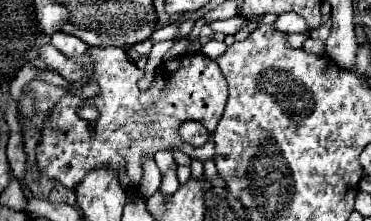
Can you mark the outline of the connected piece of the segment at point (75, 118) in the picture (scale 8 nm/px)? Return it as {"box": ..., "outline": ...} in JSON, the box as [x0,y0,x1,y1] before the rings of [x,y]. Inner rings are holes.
{"box":[37,47,227,197],"outline":[[[89,47],[87,55],[93,63],[93,81],[99,87],[95,97],[83,97],[75,89],[67,89],[65,95],[47,113],[41,139],[37,143],[39,171],[55,181],[61,181],[69,189],[77,189],[83,177],[93,169],[109,169],[119,177],[121,189],[129,197],[139,197],[143,179],[143,157],[153,157],[157,151],[171,151],[173,147],[197,159],[201,163],[213,159],[215,145],[207,141],[195,149],[183,143],[177,135],[177,127],[187,121],[199,121],[209,133],[215,131],[227,101],[227,81],[215,61],[203,53],[185,53],[181,57],[165,61],[153,75],[149,89],[139,89],[139,79],[145,75],[121,47]],[[93,103],[99,109],[97,121],[85,121],[79,117],[79,107]]]}

